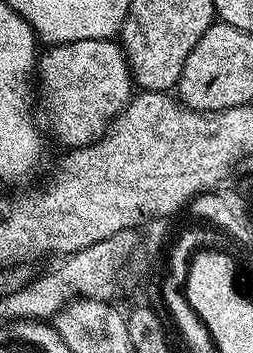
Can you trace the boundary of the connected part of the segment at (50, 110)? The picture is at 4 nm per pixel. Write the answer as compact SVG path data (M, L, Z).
M77 40L67 44L51 44L36 61L36 92L40 97L40 108L50 119L50 128L67 149L83 148L98 140L111 122L126 109L136 85L126 63L126 53L121 43L114 40Z

